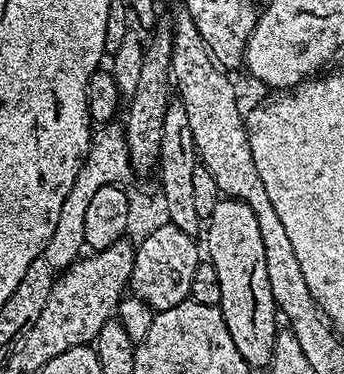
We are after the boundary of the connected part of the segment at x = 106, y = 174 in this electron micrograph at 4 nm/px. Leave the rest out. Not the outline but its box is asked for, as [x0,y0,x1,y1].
[43,123,132,271]

